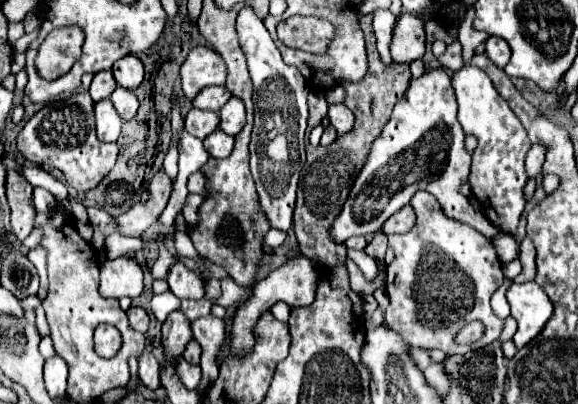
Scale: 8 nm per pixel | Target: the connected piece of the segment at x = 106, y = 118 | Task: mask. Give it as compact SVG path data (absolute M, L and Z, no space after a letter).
M110 98L96 102L94 104L94 112L96 112L96 130L98 130L98 138L102 142L116 142L120 128L122 128L122 120L118 118L118 112L114 110L114 104L110 102Z

